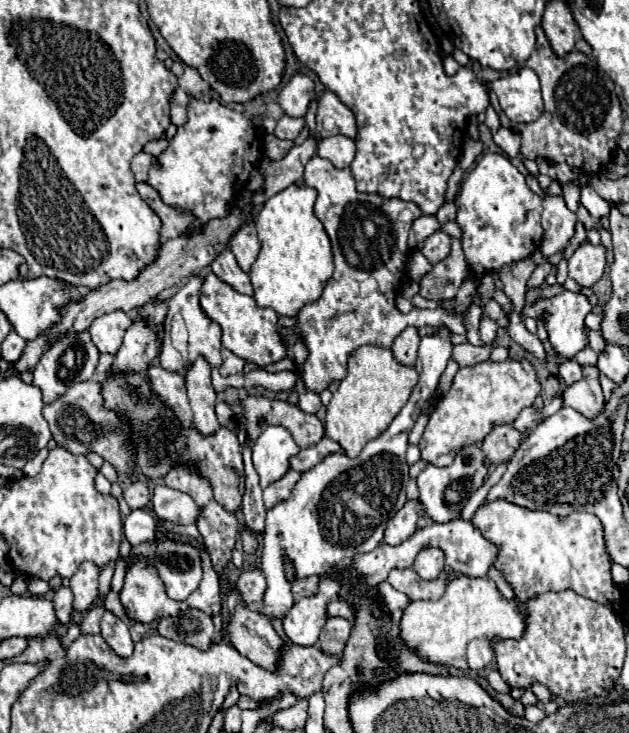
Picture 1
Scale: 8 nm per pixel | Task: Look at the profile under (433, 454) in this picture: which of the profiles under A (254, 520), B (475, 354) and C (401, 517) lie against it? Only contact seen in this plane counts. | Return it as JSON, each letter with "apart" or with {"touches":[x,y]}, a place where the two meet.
{"A":"apart","B":{"touches":[473,364]},"C":"apart"}

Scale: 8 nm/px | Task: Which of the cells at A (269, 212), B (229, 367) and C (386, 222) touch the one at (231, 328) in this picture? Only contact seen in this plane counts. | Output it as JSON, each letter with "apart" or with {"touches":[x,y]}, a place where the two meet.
{"A":{"touches":[265,307]},"B":{"touches":[235,354]},"C":{"touches":[281,341]}}

